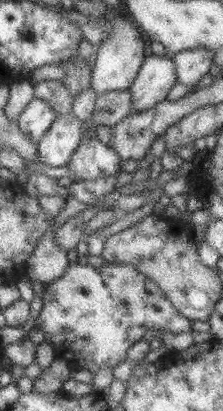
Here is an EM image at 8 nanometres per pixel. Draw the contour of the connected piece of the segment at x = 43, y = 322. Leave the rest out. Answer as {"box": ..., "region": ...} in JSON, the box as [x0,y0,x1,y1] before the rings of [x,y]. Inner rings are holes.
{"box":[36,260,193,374],"region":[[[93,260],[93,265],[71,262],[65,274],[49,283],[43,298],[43,310],[36,318],[37,326],[45,339],[54,347],[55,358],[64,359],[73,370],[87,369],[92,374],[102,367],[113,367],[128,360],[127,352],[141,340],[147,330],[167,330],[173,333],[191,331],[193,322],[177,313],[165,293],[133,265],[127,263],[108,264]]]}

